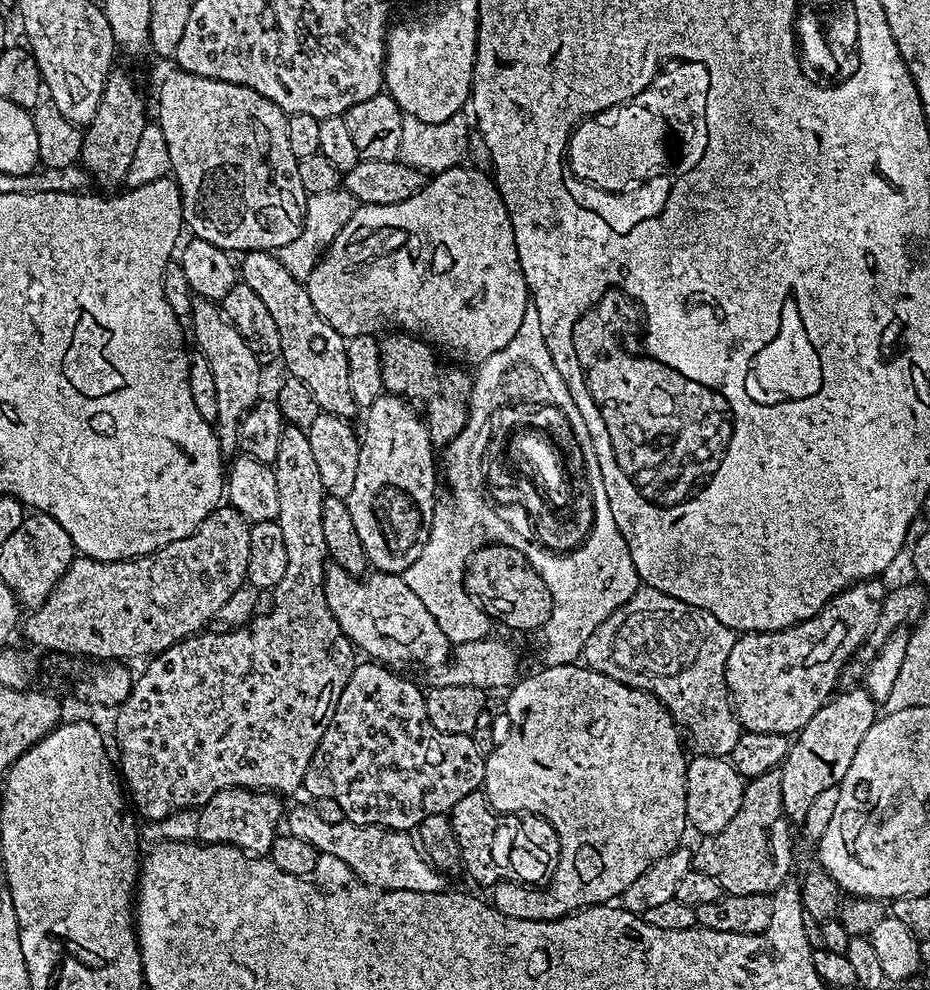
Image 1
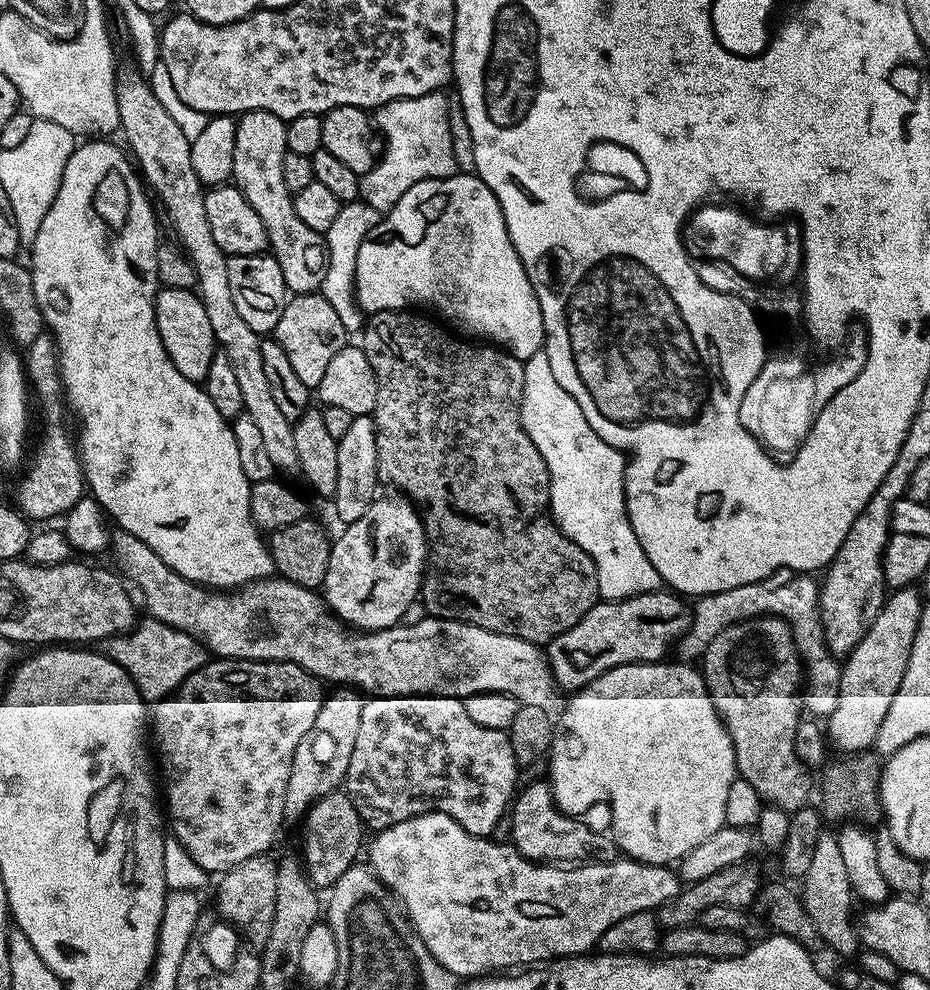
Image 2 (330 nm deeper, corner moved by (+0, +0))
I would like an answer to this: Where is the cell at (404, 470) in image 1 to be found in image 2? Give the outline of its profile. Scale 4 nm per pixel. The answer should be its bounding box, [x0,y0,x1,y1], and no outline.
[322,494,428,632]

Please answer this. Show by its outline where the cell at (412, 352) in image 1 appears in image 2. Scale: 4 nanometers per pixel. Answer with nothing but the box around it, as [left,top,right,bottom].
[362,310,601,645]

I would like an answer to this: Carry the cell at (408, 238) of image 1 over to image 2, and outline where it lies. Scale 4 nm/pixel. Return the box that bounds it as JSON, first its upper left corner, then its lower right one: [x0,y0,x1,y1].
[356,174,544,362]

